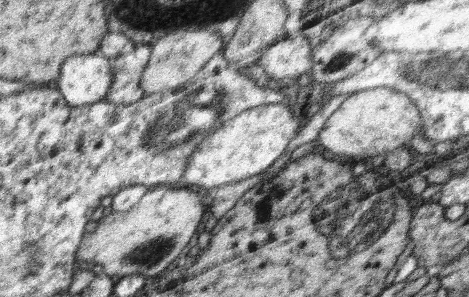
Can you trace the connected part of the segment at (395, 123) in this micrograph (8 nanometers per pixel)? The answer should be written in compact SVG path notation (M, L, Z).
M385 87L367 88L341 103L341 107L327 119L318 141L332 156L370 159L395 148L409 147L415 135L420 134L423 121L417 105L407 95Z

